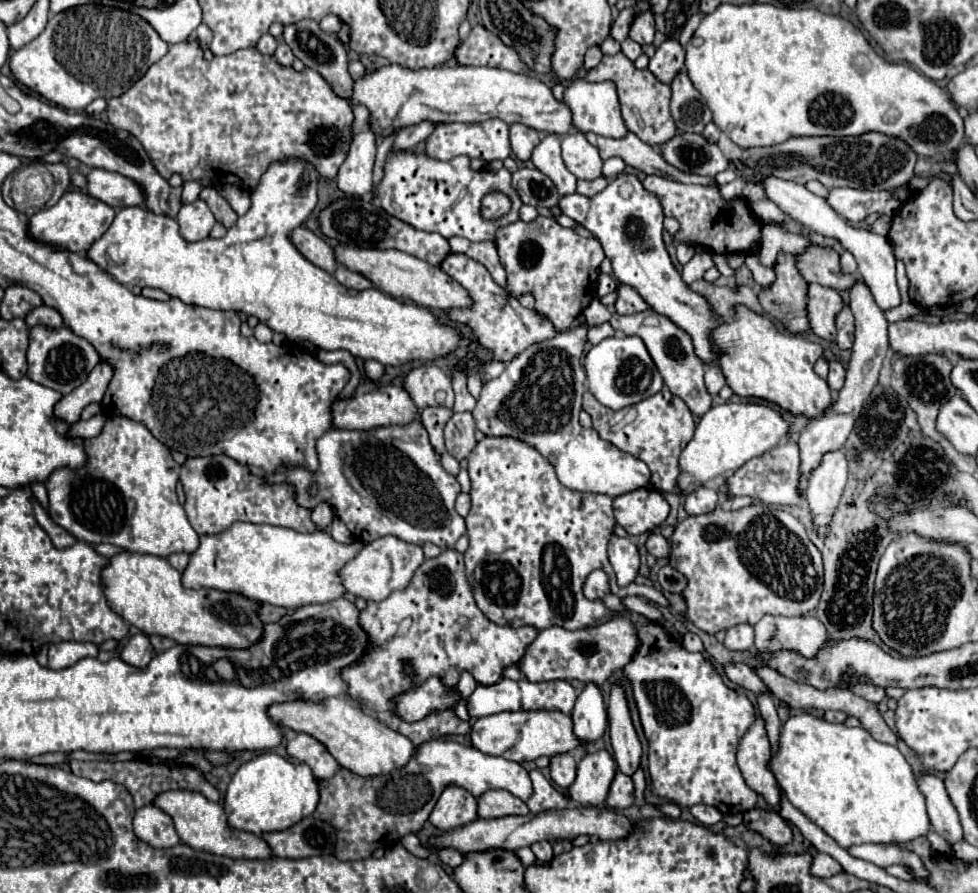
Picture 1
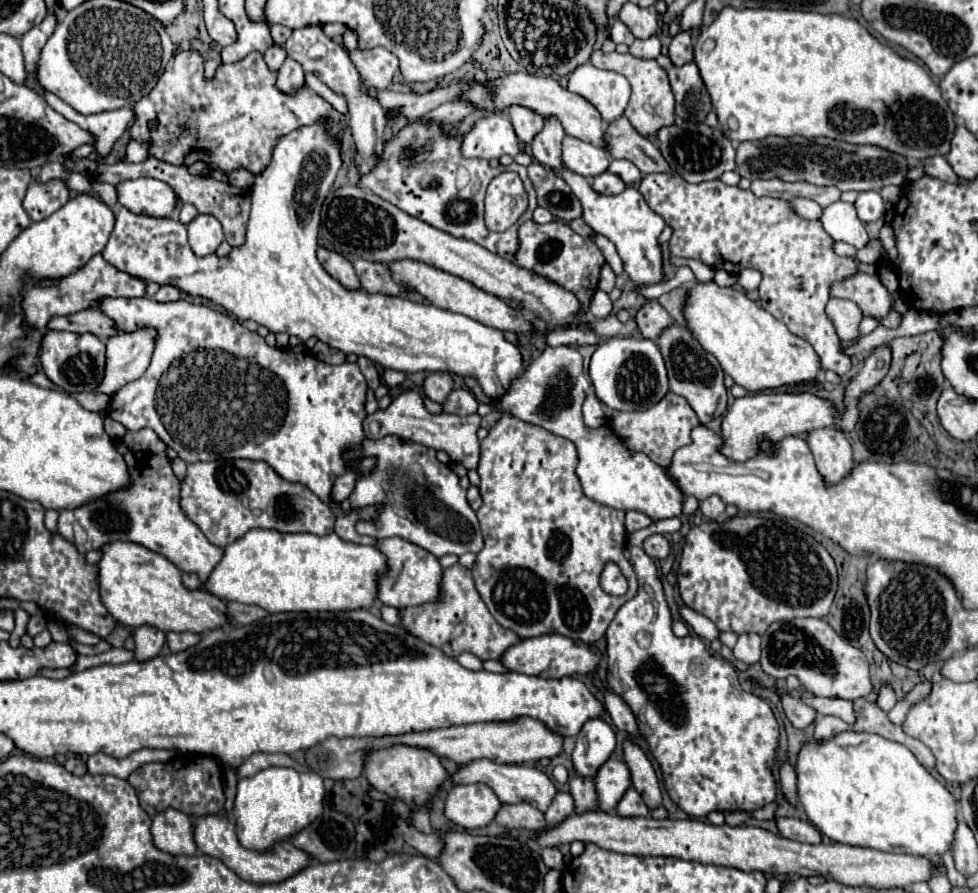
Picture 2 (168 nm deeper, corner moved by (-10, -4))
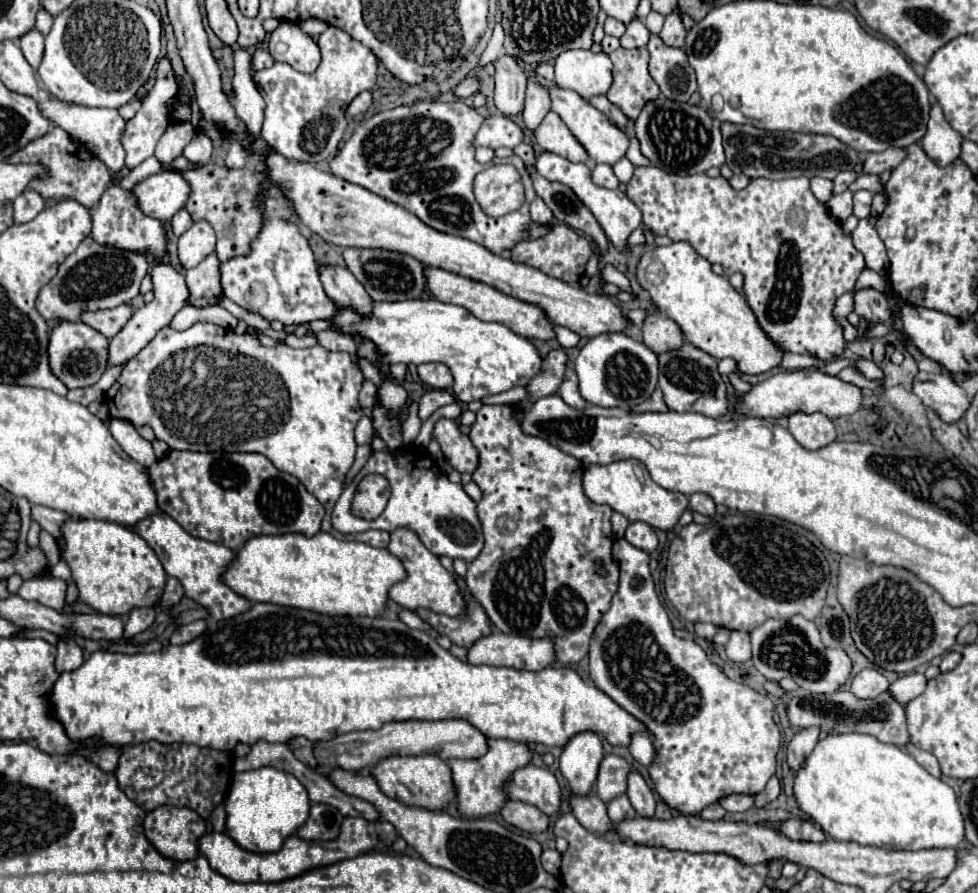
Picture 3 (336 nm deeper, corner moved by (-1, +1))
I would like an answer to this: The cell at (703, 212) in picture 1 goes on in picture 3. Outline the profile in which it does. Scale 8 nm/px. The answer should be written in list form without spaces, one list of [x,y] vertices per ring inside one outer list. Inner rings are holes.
[[[645,166],[635,168],[635,174],[627,184],[627,196],[641,210],[643,224],[655,236],[669,236],[673,242],[687,240],[711,264],[721,264],[725,274],[743,274],[747,304],[761,330],[775,346],[787,352],[807,354],[823,362],[837,360],[843,354],[843,328],[835,320],[833,308],[841,294],[853,290],[861,270],[865,268],[865,260],[863,254],[855,250],[851,236],[841,230],[841,222],[827,218],[827,208],[811,194],[807,178],[753,178],[747,188],[733,190],[721,176],[679,176],[667,174],[657,166]]]

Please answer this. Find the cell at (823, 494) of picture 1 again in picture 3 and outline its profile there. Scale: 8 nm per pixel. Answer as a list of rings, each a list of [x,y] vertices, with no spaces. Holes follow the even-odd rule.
[[[795,412],[787,416],[789,420],[789,432],[795,436],[795,440],[807,448],[807,450],[817,450],[829,442],[835,440],[835,426],[825,414],[803,414]]]

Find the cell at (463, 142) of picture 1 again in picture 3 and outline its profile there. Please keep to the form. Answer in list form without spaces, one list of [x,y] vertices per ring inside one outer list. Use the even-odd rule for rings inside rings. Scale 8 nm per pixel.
[[[499,114],[499,116],[489,116],[483,126],[479,128],[475,136],[475,146],[489,146],[489,148],[515,148],[523,142],[523,128],[517,126],[511,118]]]

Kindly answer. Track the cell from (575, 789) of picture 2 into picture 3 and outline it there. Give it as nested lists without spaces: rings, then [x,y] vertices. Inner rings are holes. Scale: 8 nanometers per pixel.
[[[593,792],[587,796],[573,796],[571,798],[573,816],[595,834],[609,834],[615,832],[615,824],[607,816],[605,802],[601,802]]]

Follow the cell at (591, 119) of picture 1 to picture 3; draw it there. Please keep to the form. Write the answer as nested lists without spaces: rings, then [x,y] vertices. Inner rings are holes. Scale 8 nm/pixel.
[[[565,50],[555,58],[555,82],[559,88],[575,90],[581,98],[605,94],[613,82],[611,60],[605,52]]]

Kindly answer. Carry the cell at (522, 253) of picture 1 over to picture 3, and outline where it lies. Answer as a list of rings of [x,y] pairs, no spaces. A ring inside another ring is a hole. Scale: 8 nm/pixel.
[[[557,224],[557,226],[551,226],[551,232],[547,236],[543,236],[543,238],[539,238],[539,240],[519,242],[511,250],[511,254],[513,254],[511,256],[513,262],[533,266],[533,268],[541,270],[543,274],[559,278],[559,280],[563,280],[567,284],[579,284],[581,276],[585,274],[587,260],[591,256],[591,244],[579,232],[575,232],[573,228],[569,228],[565,224]]]

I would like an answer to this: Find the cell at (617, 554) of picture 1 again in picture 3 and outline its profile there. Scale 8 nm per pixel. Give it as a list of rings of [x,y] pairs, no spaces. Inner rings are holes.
[[[619,538],[613,544],[613,558],[621,572],[619,588],[611,600],[611,608],[603,614],[593,632],[589,676],[599,690],[645,722],[653,734],[657,758],[649,768],[649,776],[657,794],[671,810],[693,816],[729,794],[759,794],[775,774],[775,756],[781,742],[781,732],[773,720],[775,704],[769,696],[729,680],[693,640],[675,636],[667,612],[657,598],[649,572],[649,554],[645,550]]]

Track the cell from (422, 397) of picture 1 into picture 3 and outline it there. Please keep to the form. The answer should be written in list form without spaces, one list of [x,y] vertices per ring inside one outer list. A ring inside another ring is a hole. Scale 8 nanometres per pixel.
[[[441,362],[421,364],[421,366],[417,368],[417,372],[419,372],[419,378],[421,378],[427,386],[431,386],[431,388],[435,388],[435,390],[449,390],[449,388],[453,386],[453,374],[451,374],[451,370],[449,370],[445,364],[441,364]]]

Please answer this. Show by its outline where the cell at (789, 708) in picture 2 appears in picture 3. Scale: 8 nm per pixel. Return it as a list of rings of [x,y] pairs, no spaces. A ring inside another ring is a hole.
[[[837,690],[835,694],[815,694],[815,698],[793,698],[789,700],[789,710],[787,710],[789,722],[799,728],[807,726],[819,726],[825,734],[841,734],[841,732],[859,732],[859,734],[869,734],[875,736],[881,742],[895,744],[905,748],[909,742],[907,734],[907,724],[905,724],[905,706],[897,702],[889,690],[879,694],[877,698],[857,698],[849,690]]]

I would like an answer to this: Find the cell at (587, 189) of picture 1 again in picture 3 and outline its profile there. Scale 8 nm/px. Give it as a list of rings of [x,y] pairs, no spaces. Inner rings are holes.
[[[597,164],[593,168],[593,182],[597,186],[603,186],[603,188],[617,188],[619,186],[619,180],[613,174],[613,170],[611,170],[609,164]]]

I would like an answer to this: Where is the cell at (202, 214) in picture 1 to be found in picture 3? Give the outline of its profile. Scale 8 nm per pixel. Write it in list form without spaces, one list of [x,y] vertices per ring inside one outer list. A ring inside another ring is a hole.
[[[195,222],[183,236],[179,236],[179,262],[185,270],[195,268],[213,250],[215,232],[207,222]]]

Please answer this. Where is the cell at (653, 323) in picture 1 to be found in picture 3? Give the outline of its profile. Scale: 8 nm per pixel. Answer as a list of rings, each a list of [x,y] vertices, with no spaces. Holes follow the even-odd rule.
[[[685,342],[679,350],[659,354],[659,388],[663,390],[665,404],[675,412],[699,412],[709,418],[727,414],[727,384],[717,372],[717,360],[707,352]]]

